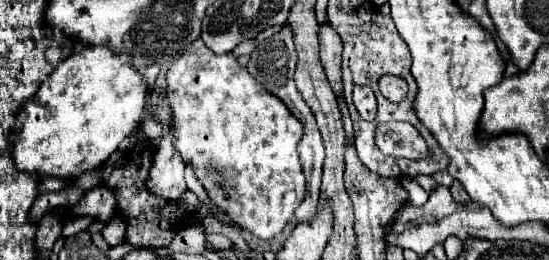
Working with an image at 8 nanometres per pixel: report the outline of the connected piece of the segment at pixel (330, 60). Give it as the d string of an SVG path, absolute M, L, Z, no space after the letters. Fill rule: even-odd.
M325 24L319 28L319 44L321 44L321 64L325 68L327 80L335 92L335 96L343 96L343 82L341 82L341 38L337 32Z

